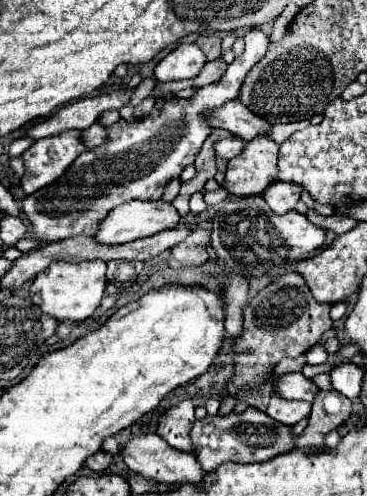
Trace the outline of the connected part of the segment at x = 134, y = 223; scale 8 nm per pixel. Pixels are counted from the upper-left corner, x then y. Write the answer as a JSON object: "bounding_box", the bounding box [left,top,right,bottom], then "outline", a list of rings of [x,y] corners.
{"bounding_box":[92,199,180,245],"outline":[[[134,199],[134,201],[128,201],[124,205],[114,207],[98,223],[98,229],[92,235],[92,239],[98,241],[98,243],[106,243],[106,245],[122,245],[122,243],[128,243],[128,241],[136,241],[136,239],[142,239],[142,237],[150,237],[150,235],[154,235],[158,231],[168,229],[168,227],[176,227],[178,223],[180,223],[180,215],[172,207],[172,203],[166,203],[164,199],[158,199],[158,201],[154,201],[154,199],[150,199],[150,201]]]}

